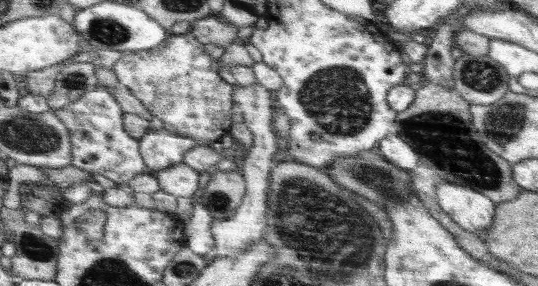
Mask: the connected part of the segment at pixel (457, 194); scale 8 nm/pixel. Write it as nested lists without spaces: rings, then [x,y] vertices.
[[[443,180],[433,191],[437,204],[462,228],[478,237],[490,227],[496,204],[474,188]]]

